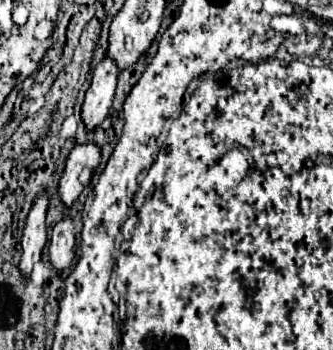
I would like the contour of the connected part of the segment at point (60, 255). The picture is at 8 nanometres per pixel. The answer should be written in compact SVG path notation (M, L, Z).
M64 217L60 223L56 223L56 227L52 229L52 237L50 237L50 261L54 265L56 271L66 269L72 259L74 259L74 221L72 217Z

